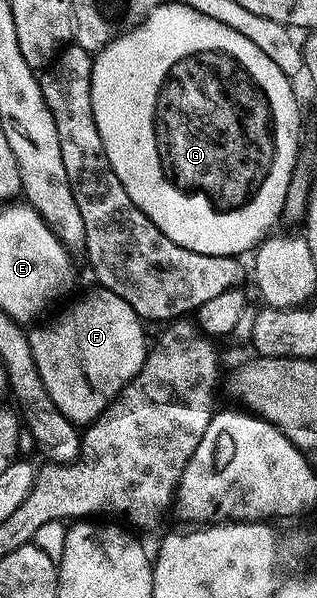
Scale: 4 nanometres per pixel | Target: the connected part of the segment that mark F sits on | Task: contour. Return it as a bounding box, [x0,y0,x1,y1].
[29,289,147,425]

